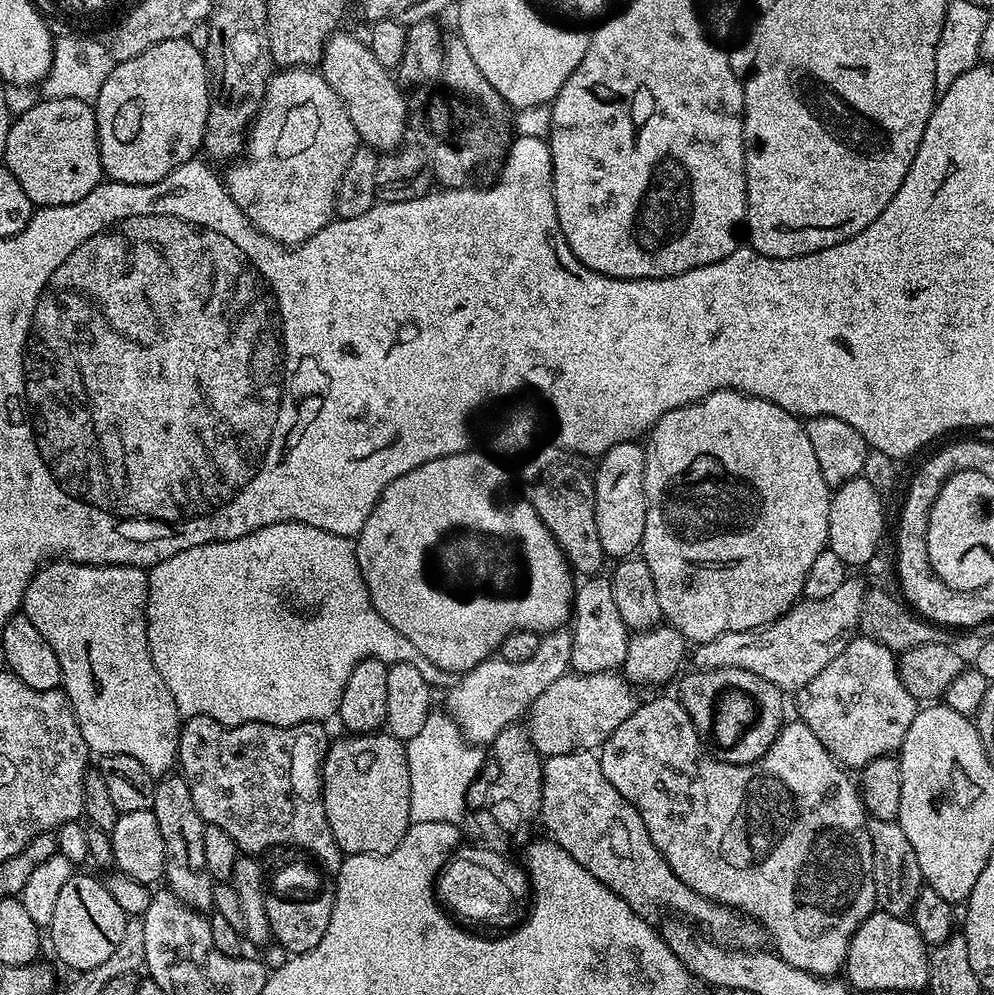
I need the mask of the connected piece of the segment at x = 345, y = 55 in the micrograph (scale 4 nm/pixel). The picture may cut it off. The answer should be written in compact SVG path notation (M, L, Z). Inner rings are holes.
M338 30L329 38L324 48L324 57L320 59L318 71L324 81L338 94L342 106L346 106L346 114L350 114L350 122L354 122L354 130L360 135L361 145L373 148L378 154L394 152L405 143L408 130L408 102L397 77L368 49L367 43L345 30Z

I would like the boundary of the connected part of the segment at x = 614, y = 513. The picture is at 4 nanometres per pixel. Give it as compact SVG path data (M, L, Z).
M627 440L599 457L595 465L596 473L596 517L598 518L598 538L602 541L605 557L619 562L635 557L640 552L642 534L646 530L646 510L648 495L644 485L646 458L644 444Z

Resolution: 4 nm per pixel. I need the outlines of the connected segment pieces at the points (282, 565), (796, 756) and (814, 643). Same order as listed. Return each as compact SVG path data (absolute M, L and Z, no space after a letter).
M282 522L271 524L265 528L254 530L245 536L233 540L215 540L213 544L199 544L185 552L174 554L160 564L151 565L148 572L148 648L152 651L152 661L162 674L174 702L178 706L181 717L209 716L222 722L227 728L250 722L262 722L274 726L294 726L295 724L310 724L313 722L328 722L340 711L342 690L346 686L346 678L368 657L378 658L386 665L409 664L418 666L422 678L433 690L447 690L456 685L461 673L454 670L442 670L442 666L434 666L430 658L426 658L414 647L414 642L406 638L406 634L398 634L378 610L374 610L372 599L368 593L366 582L360 573L356 561L356 546L349 537L330 534L326 530L318 530L318 526L310 526L302 522Z
M660 696L657 700L646 701L645 704L643 701L634 710L634 714L630 714L630 718L626 718L626 722L622 722L622 726L618 726L614 734L610 734L606 743L600 745L598 755L602 774L606 774L606 778L610 778L610 786L614 786L614 790L618 790L618 794L622 794L622 798L626 798L626 802L630 802L630 806L638 810L654 846L658 846L670 870L674 870L674 874L683 884L690 886L690 890L702 894L707 900L724 904L727 908L735 908L744 915L751 916L753 920L759 920L770 940L772 936L771 947L776 955L781 956L791 968L806 970L815 976L835 977L839 973L836 971L845 967L848 947L858 926L862 926L865 918L876 908L872 839L868 833L859 787L854 783L853 777L851 780L848 777L851 775L828 753L826 746L818 742L818 734L814 734L814 730L810 730L810 726L806 726L799 718L789 719L781 727L770 750L766 750L760 760L749 764L727 764L712 754L700 756L700 736L696 732L699 732L698 726L692 720L692 713L679 699L671 700L668 696Z
M849 578L827 598L801 599L772 624L745 632L718 634L718 638L695 645L695 667L700 670L750 670L750 674L758 674L758 678L774 682L781 692L795 694L810 682L810 678L818 678L818 674L822 674L822 670L826 670L826 666L830 666L830 662L834 662L834 658L838 658L838 654L842 654L857 635L865 591L866 584Z

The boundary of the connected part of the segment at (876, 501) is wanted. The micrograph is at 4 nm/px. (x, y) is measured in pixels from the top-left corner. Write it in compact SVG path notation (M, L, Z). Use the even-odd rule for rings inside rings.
M863 478L848 480L835 489L830 502L827 551L838 554L845 566L868 564L880 548L884 536L884 504L882 493Z

